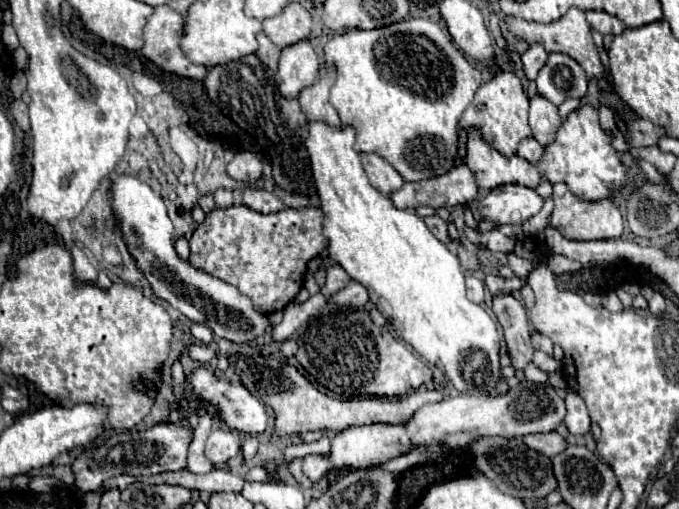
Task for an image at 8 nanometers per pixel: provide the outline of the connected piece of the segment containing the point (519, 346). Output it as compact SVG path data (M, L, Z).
M500 295L494 297L492 311L496 313L504 329L504 339L508 345L508 355L512 359L512 367L516 371L522 371L534 357L526 309L514 295Z

